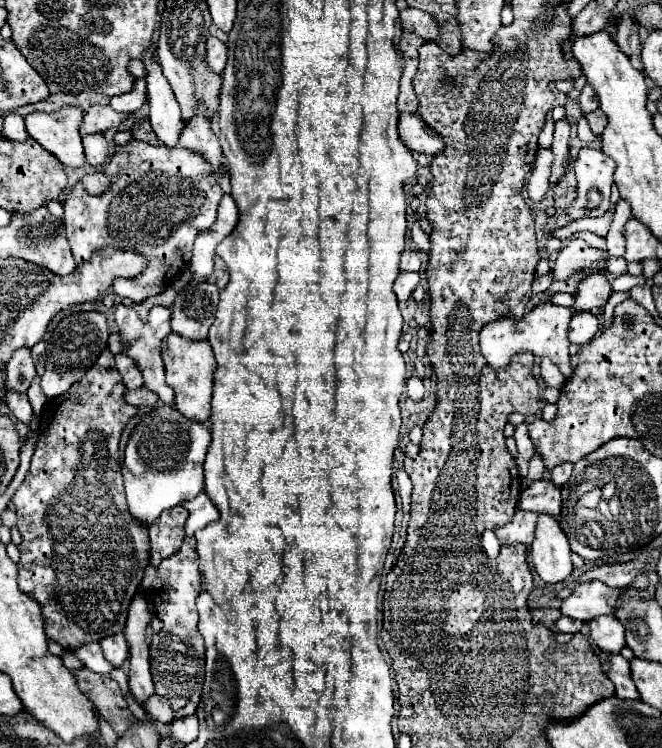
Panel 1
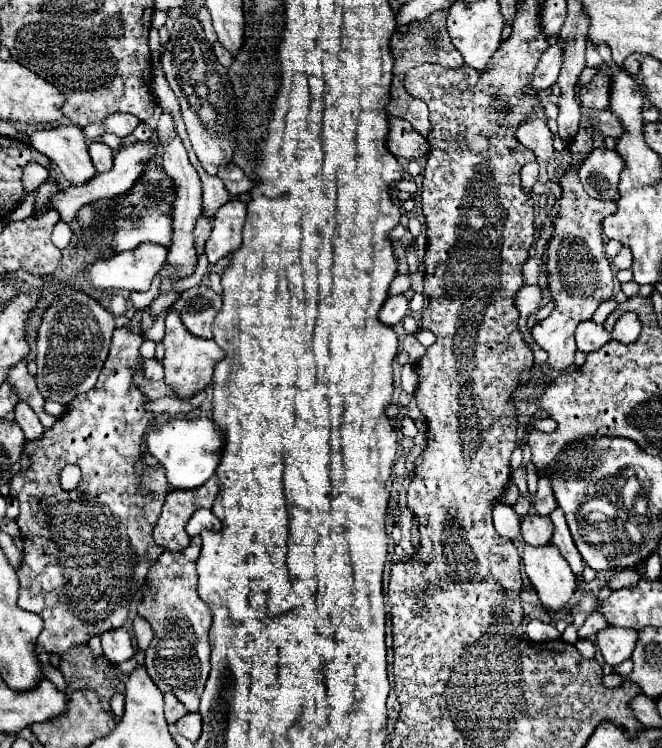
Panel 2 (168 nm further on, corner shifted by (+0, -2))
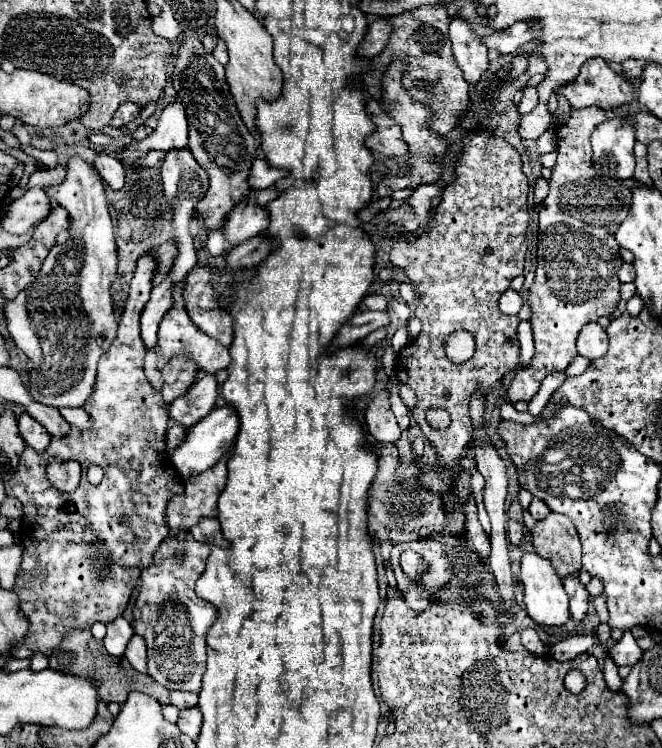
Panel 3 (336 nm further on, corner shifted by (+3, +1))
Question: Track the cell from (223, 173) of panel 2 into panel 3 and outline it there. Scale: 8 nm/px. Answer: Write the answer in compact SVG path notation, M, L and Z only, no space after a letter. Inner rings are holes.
M257 157L257 159L253 161L249 181L251 181L251 187L253 187L253 189L267 189L267 187L275 185L279 179L287 177L287 175L289 175L289 171L271 167L265 159L259 159L259 157Z

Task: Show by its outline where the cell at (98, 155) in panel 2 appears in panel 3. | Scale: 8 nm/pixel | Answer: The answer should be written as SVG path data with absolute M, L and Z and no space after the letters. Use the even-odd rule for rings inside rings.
M99 155L95 161L95 169L97 169L99 177L103 179L105 187L117 191L125 185L125 169L123 169L121 161L117 161L109 155Z

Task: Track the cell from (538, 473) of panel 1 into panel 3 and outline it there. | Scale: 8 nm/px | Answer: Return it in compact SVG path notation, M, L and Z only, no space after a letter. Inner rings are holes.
M507 521L507 539L509 539L509 545L513 549L519 549L519 543L521 543L521 537L523 537L523 531L521 531L521 523L517 521Z

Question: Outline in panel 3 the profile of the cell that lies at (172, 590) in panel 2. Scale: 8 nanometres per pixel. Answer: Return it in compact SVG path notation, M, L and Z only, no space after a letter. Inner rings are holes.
M173 535L165 539L175 541L163 541L153 553L151 565L141 573L141 591L133 607L133 629L147 643L147 673L167 689L197 693L207 659L205 633L217 617L217 611L195 595L195 581L205 571L209 545L195 539L177 539Z

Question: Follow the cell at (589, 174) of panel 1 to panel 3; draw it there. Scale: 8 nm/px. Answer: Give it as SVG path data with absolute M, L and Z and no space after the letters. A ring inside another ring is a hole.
M625 117L603 121L591 135L593 165L603 175L617 179L631 179L635 169L635 129Z

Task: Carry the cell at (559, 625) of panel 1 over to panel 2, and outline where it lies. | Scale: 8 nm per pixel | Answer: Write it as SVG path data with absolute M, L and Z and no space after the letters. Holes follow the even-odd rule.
M592 614L592 616L586 618L586 622L578 628L578 638L590 638L590 636L596 634L598 630L602 630L604 626L608 626L608 622L602 620L602 616Z

